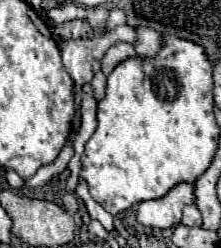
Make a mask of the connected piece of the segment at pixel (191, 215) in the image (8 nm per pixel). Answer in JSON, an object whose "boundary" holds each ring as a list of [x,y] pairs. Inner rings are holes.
{"boundary":[[[187,205],[187,207],[183,209],[183,219],[181,219],[181,223],[183,223],[185,227],[201,227],[201,213],[199,213],[199,209],[197,209],[195,205]]]}

